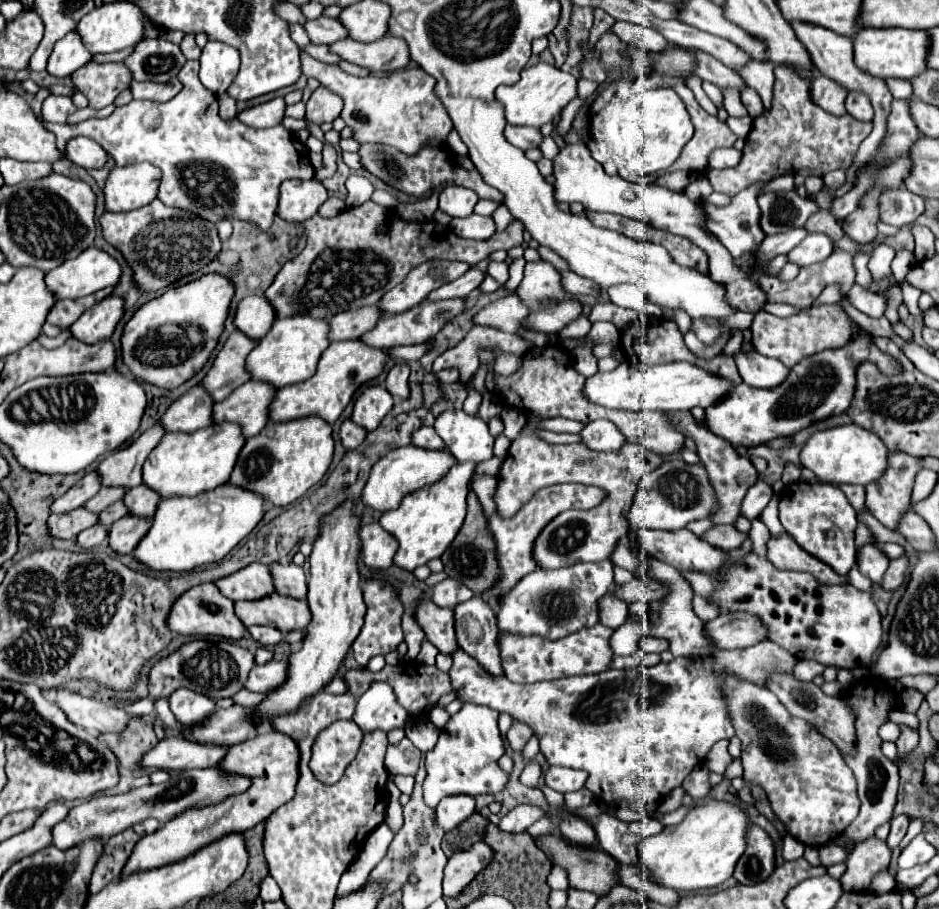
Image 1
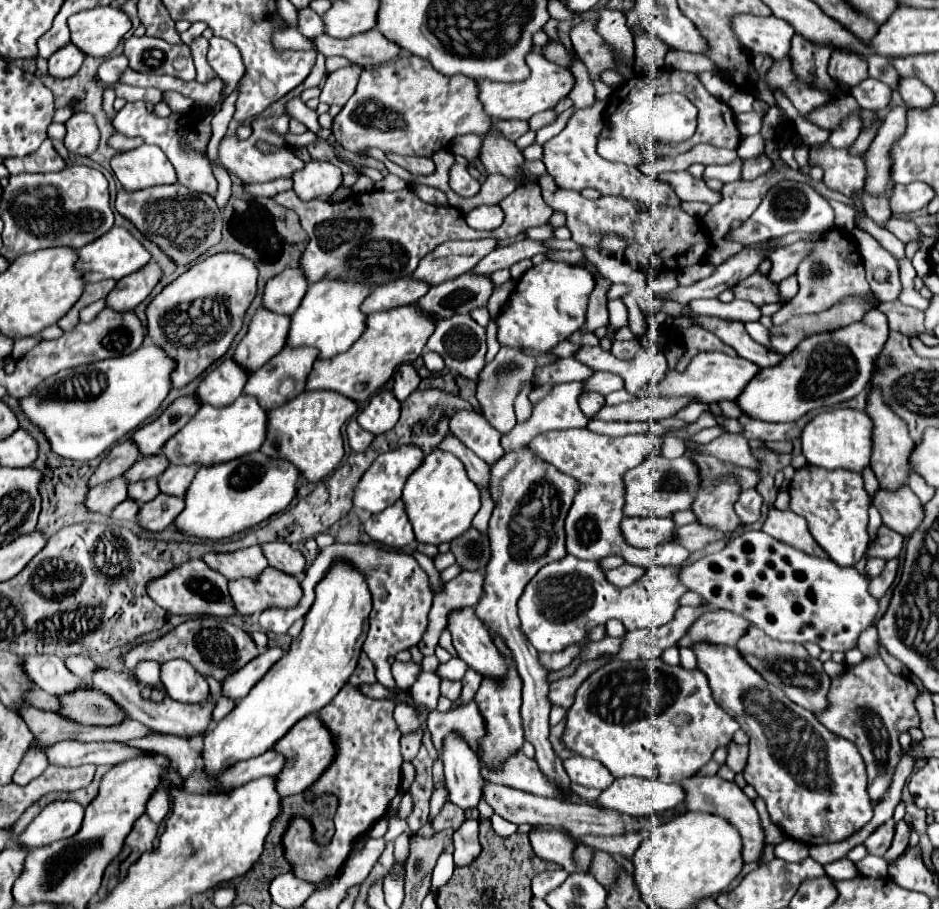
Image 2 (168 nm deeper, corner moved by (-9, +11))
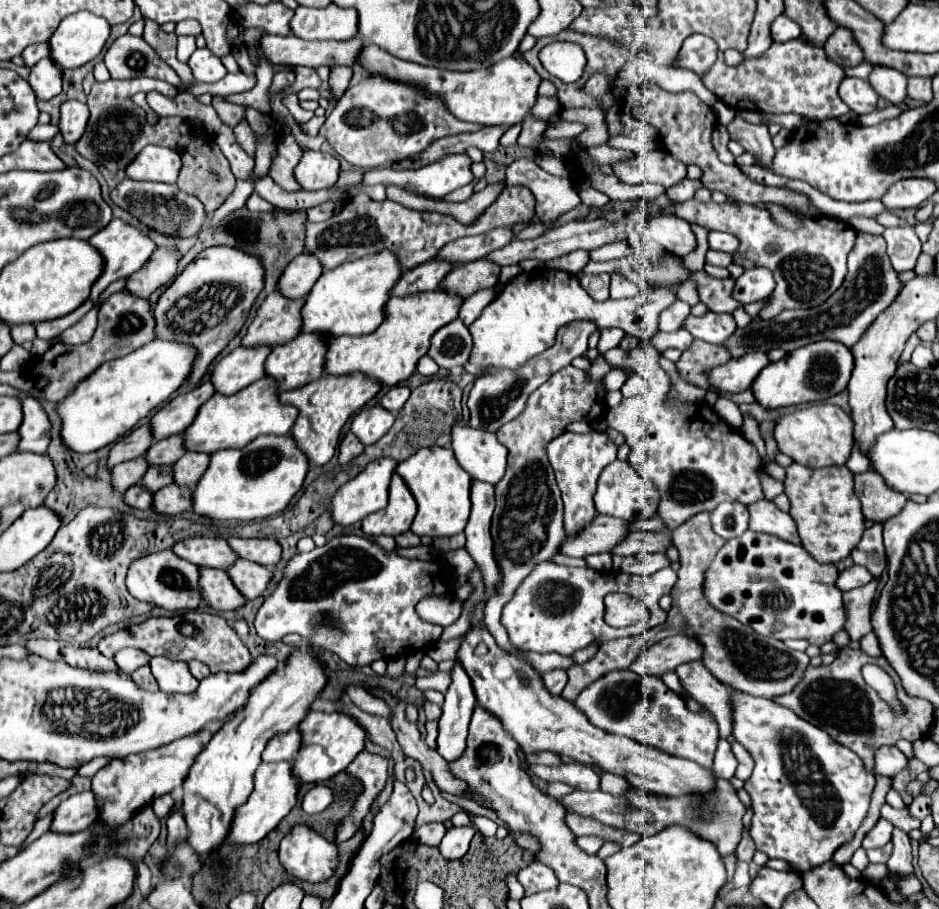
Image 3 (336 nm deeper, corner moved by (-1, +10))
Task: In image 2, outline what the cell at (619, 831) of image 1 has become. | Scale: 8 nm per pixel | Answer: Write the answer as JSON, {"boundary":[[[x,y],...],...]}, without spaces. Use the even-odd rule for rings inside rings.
{"boundary":[[[485,781],[483,797],[495,809],[495,813],[501,815],[507,821],[513,821],[517,825],[521,825],[521,823],[531,823],[531,825],[539,825],[539,823],[557,825],[557,827],[563,827],[563,829],[571,831],[571,835],[575,839],[579,839],[583,835],[599,835],[599,837],[605,837],[605,835],[619,835],[619,833],[625,833],[625,831],[653,831],[653,827],[665,823],[665,817],[661,817],[661,815],[631,819],[631,815],[619,815],[619,811],[611,811],[607,807],[585,805],[585,803],[577,803],[575,805],[575,803],[567,803],[567,801],[547,799],[547,797],[531,795],[531,793],[525,793],[525,791],[517,791],[517,789],[511,789],[511,787],[493,785],[489,781]]]}

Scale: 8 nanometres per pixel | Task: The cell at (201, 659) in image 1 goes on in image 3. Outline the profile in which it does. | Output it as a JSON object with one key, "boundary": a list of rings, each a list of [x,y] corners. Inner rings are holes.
{"boundary":[[[189,610],[185,614],[169,616],[169,618],[147,618],[141,624],[131,624],[125,630],[117,630],[113,634],[105,634],[97,648],[101,654],[113,658],[113,654],[121,648],[137,648],[147,652],[149,656],[165,656],[171,660],[201,660],[205,662],[213,674],[217,672],[243,672],[243,668],[249,668],[253,662],[249,650],[239,640],[235,630],[227,624],[223,616],[209,614],[209,612],[197,612]]]}

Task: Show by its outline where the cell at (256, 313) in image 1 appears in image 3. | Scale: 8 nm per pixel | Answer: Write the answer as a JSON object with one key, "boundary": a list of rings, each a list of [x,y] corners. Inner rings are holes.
{"boundary":[[[303,252],[295,256],[287,266],[285,274],[279,280],[279,290],[287,298],[305,298],[321,274],[323,274],[323,266],[319,264],[319,260],[309,252]]]}

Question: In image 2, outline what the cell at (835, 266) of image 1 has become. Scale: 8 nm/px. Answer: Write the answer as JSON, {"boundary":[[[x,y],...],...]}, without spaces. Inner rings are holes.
{"boundary":[[[759,271],[735,285],[735,297],[747,299],[759,307],[765,303],[775,303],[781,299],[779,285],[771,283],[771,279],[767,279],[767,275],[759,273]]]}

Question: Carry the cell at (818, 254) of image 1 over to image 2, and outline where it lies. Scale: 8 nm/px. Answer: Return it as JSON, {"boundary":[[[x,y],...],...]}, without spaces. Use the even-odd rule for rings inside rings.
{"boundary":[[[797,241],[793,245],[781,247],[775,251],[775,255],[769,255],[773,269],[769,273],[769,279],[779,283],[785,277],[795,273],[795,267],[799,265],[799,259],[803,259],[803,255],[807,255],[807,251],[811,251],[813,243],[811,241]]]}

